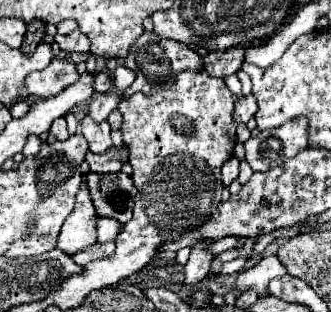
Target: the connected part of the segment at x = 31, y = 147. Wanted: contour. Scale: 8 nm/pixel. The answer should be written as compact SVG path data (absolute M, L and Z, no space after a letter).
M28 136L28 140L26 140L26 146L24 146L24 150L22 150L22 156L24 158L28 158L28 156L34 156L34 154L38 154L40 152L40 146L42 146L42 140L40 140L40 136Z

